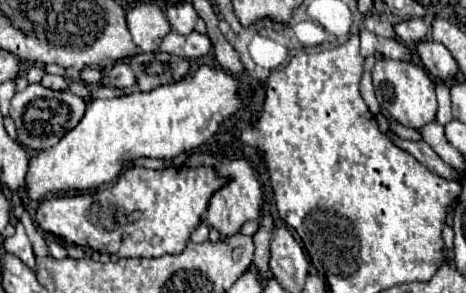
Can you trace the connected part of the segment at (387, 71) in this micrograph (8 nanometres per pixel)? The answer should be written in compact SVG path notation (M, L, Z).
M377 59L373 67L373 85L375 85L375 95L377 101L383 109L389 111L389 115L405 125L419 129L425 123L435 119L437 113L437 99L435 99L435 89L431 77L425 73L423 67L415 63L405 63L405 61L393 61L393 59Z

